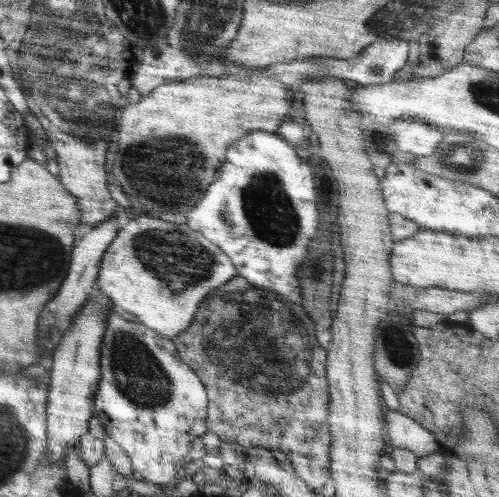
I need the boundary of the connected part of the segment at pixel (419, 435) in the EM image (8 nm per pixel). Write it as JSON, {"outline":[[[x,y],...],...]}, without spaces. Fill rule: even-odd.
{"outline":[[[386,409],[384,421],[390,450],[406,448],[419,457],[444,450],[442,442],[433,432],[400,411]]]}

